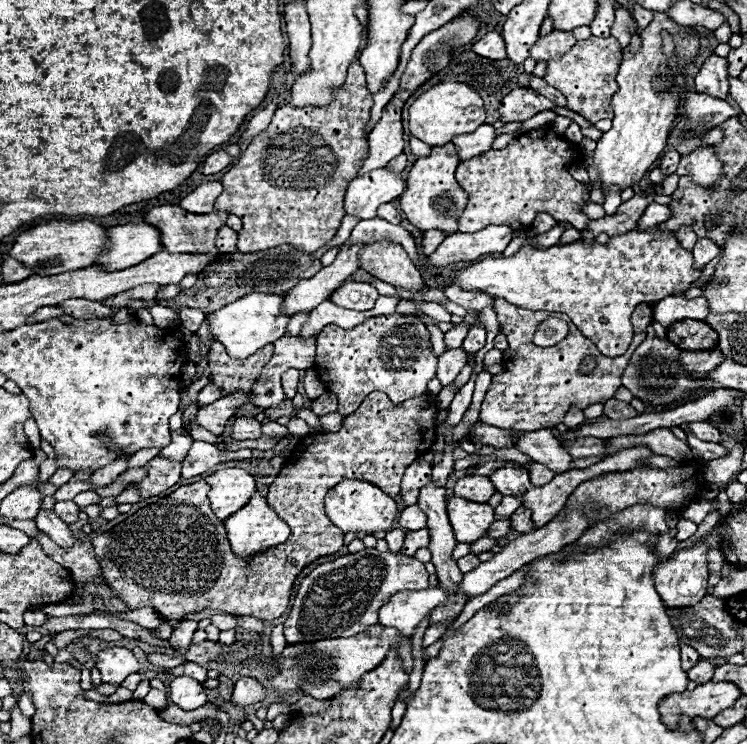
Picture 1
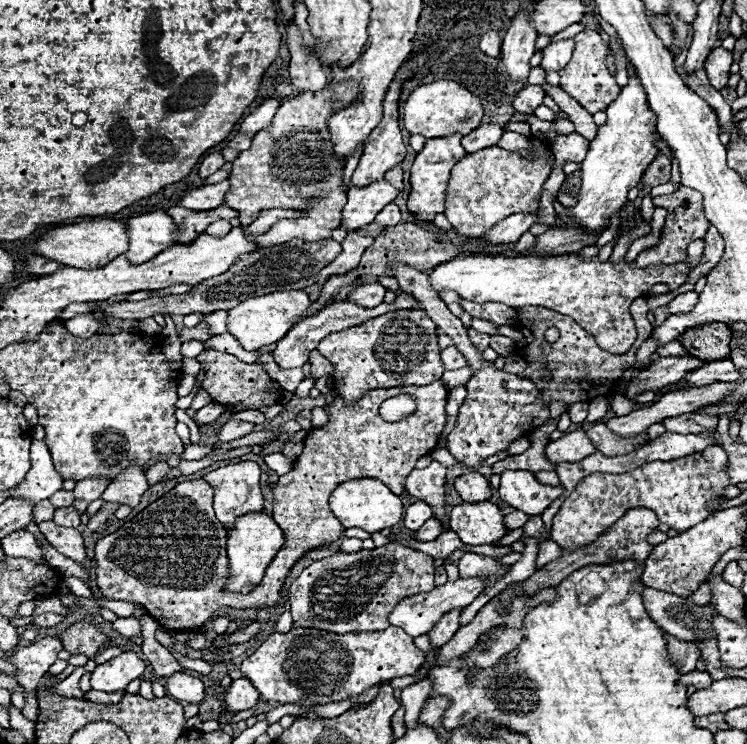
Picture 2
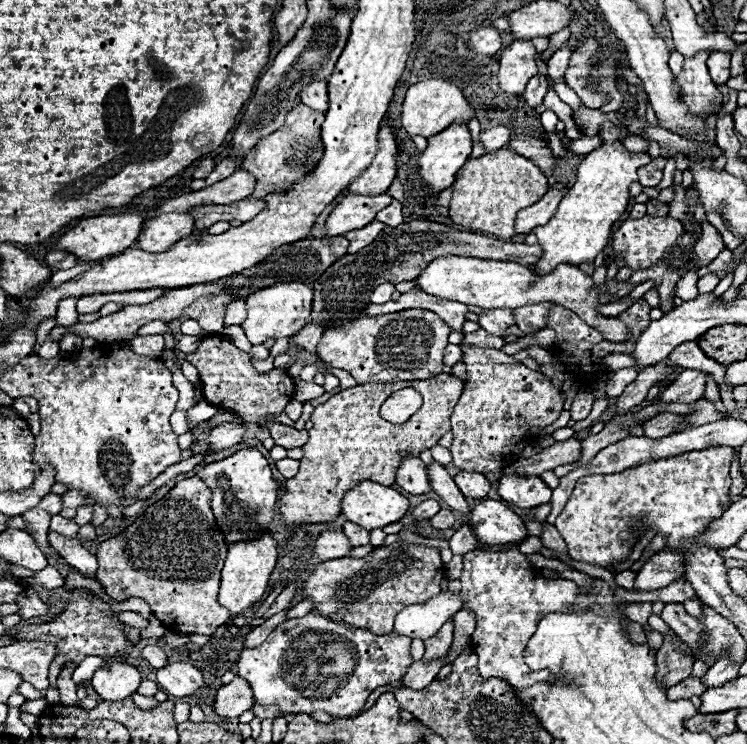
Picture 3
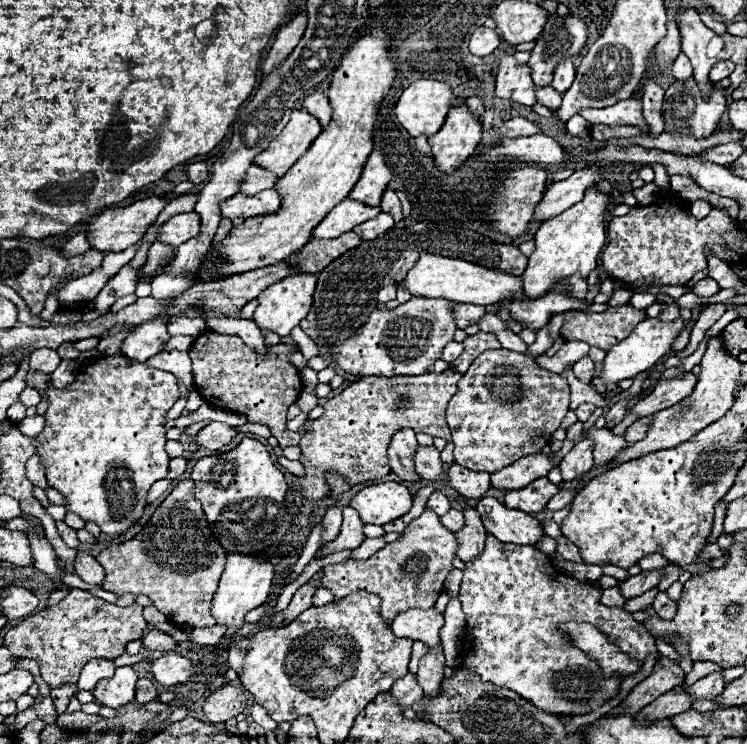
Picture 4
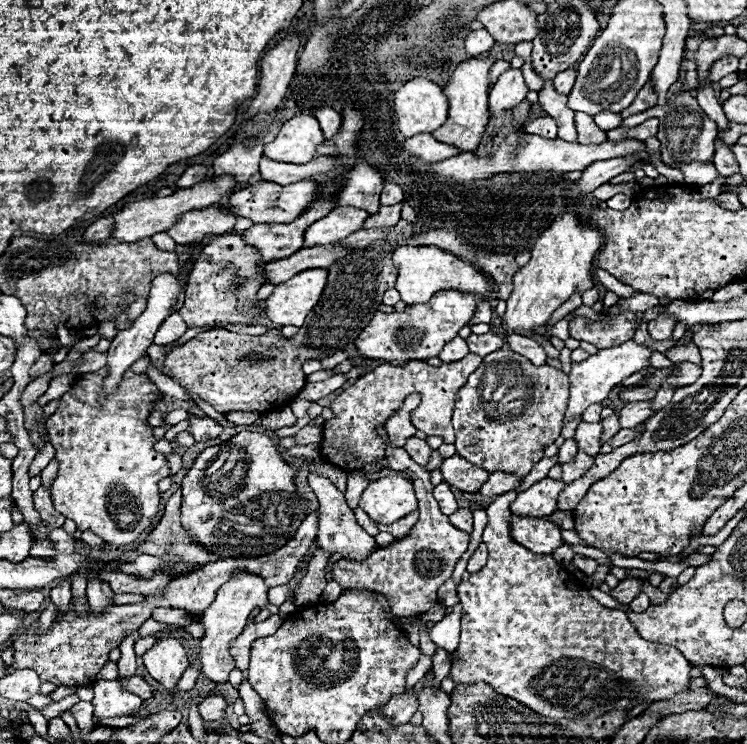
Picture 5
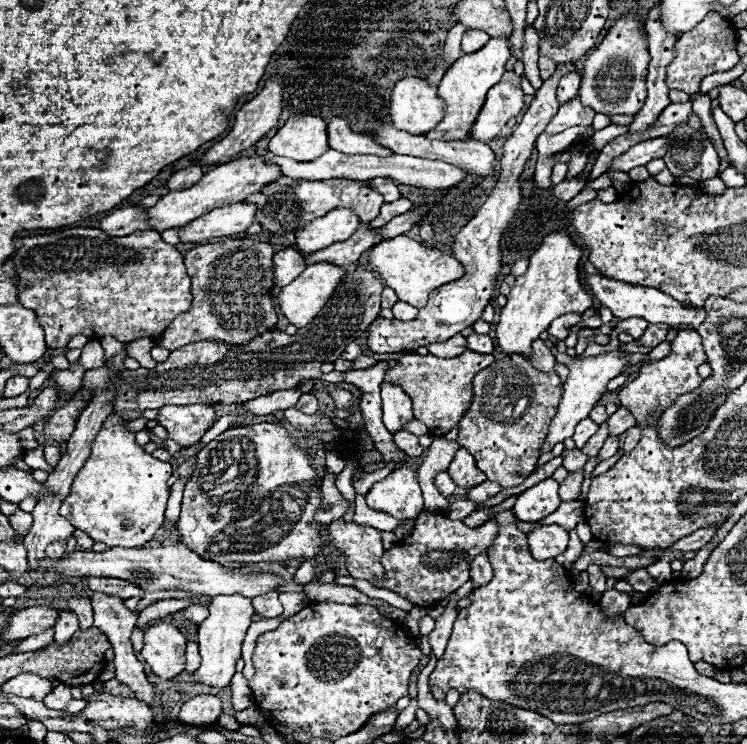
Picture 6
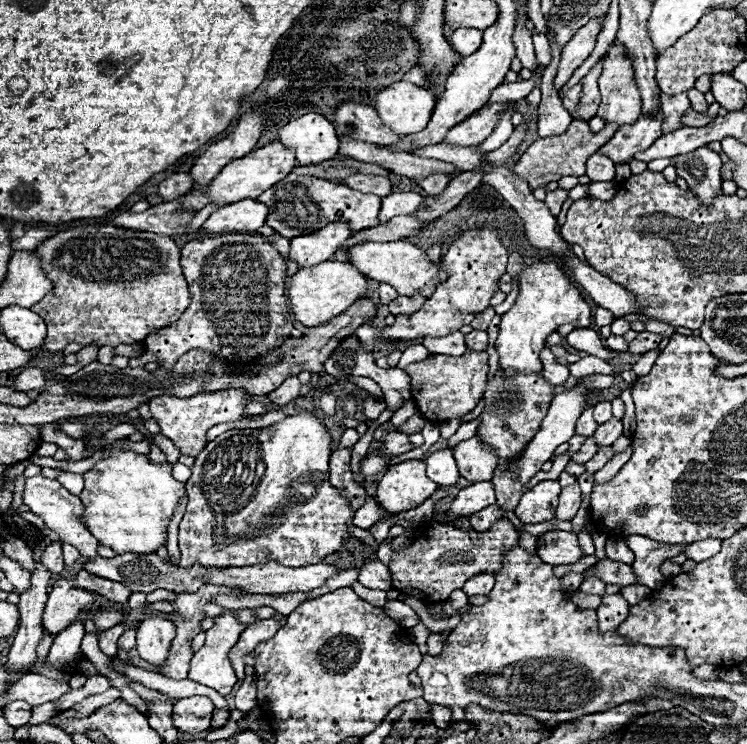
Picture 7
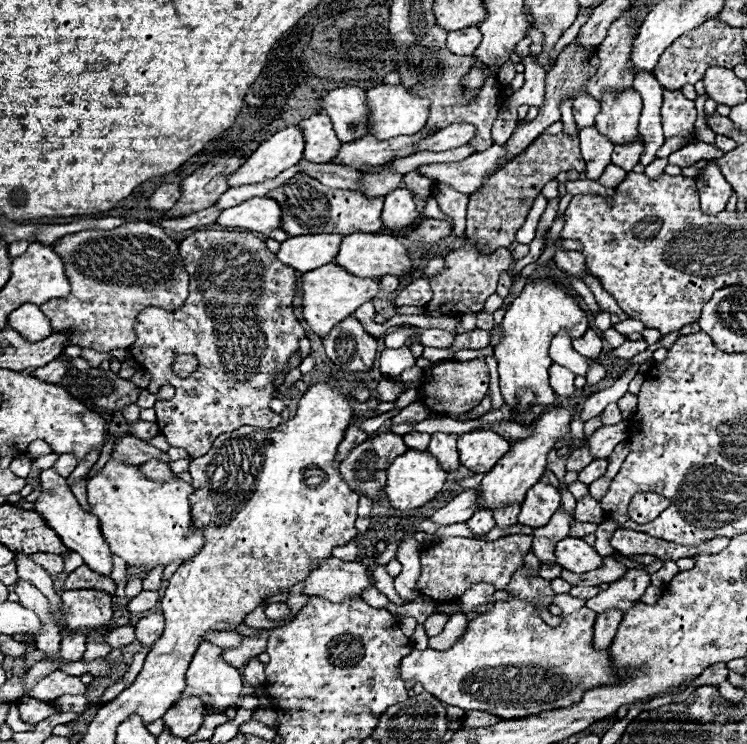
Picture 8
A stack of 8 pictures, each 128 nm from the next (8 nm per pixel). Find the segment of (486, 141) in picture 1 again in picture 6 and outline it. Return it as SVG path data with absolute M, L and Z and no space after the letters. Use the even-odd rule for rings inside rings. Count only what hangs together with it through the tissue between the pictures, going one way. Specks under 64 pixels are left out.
M576 96L574 100L570 100L568 104L564 104L558 114L552 118L552 122L546 126L548 134L556 134L562 132L570 126L590 126L592 124L592 116L596 116L596 112L592 112L592 108L584 106L580 102L580 96Z

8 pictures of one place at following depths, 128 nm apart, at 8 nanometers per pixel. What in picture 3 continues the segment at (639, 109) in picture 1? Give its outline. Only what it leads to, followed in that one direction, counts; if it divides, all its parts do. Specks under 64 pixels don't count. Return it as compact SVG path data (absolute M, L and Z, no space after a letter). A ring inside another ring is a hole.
M620 118L620 126L612 122L602 124L600 136L604 144L598 150L592 150L582 160L578 168L576 184L560 202L554 218L544 226L534 228L534 234L538 236L538 244L542 246L540 262L532 266L536 276L544 276L552 272L552 268L556 268L558 264L578 266L582 262L594 262L594 258L608 244L612 224L622 216L622 212L628 206L628 198L630 198L628 188L638 178L636 170L652 162L652 158L646 152L634 154L620 144L622 138L630 136L630 130L626 128L628 128L628 122L624 122L622 118Z

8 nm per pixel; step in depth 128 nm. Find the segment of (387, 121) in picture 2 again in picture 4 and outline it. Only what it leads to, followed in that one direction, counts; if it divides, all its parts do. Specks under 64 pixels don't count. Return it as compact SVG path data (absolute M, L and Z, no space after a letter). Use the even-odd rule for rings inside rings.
M374 150L362 168L360 180L356 182L356 186L350 192L350 200L364 202L368 206L378 206L382 192L386 190L390 178L392 178L390 170L384 164L380 150Z

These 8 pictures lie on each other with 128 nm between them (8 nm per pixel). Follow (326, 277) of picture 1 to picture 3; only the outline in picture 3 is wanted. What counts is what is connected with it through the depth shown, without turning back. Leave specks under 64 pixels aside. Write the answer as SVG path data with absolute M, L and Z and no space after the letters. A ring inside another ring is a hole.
M374 220L372 224L368 224L368 228L358 228L356 232L346 232L344 236L350 240L350 248L348 248L348 254L354 254L354 252L358 252L360 248L364 248L364 246L368 246L380 232L382 232L382 228L384 228L386 224L384 222L378 222L378 220Z

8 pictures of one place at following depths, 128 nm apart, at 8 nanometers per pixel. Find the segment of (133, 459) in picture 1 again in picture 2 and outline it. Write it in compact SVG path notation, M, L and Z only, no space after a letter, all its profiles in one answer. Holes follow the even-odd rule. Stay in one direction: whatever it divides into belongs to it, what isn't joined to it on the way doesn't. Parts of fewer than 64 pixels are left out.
M130 466L124 474L120 474L102 494L104 502L120 502L130 504L132 508L138 506L140 496L146 492L148 482L144 478L144 472L138 466Z

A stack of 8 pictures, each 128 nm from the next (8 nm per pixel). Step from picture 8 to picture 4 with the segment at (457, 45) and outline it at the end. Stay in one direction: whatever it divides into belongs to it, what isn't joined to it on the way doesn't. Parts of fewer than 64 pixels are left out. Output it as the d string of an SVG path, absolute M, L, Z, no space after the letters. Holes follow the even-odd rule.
M476 28L476 32L470 38L470 52L474 56L488 56L492 54L500 44L500 36L492 28Z

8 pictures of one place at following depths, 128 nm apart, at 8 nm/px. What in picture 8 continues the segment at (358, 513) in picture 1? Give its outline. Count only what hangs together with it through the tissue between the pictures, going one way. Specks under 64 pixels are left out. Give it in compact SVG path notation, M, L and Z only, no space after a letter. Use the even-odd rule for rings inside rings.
M408 448L404 454L400 454L386 470L386 476L388 476L386 496L396 510L414 510L414 508L428 504L440 494L448 478L448 474L440 468L438 460L430 452L414 450L414 448Z

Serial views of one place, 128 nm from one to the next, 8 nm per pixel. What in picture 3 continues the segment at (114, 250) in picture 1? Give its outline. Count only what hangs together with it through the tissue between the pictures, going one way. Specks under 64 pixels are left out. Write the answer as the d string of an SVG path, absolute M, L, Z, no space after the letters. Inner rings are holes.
M160 214L144 222L138 246L146 252L166 252L188 234L194 234L194 218L190 214Z

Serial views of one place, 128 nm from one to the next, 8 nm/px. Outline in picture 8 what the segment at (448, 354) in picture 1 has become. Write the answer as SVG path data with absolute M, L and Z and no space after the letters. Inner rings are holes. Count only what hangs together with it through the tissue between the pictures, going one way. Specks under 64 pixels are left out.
M428 328L428 330L422 330L422 334L420 334L420 344L422 344L422 346L448 348L452 342L454 342L454 334L448 334L448 332L444 332L444 330Z

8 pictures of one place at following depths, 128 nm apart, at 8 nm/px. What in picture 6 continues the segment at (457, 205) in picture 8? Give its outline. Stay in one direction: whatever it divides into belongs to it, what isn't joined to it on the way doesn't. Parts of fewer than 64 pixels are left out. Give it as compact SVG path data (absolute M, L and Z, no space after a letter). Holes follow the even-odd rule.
M328 150L324 156L312 160L312 162L296 162L290 158L270 156L272 162L276 162L282 168L284 176L292 176L294 180L330 180L330 178L346 178L346 180L370 180L370 178L394 178L400 184L410 184L418 188L428 190L440 190L454 186L466 178L466 172L440 162L440 160L426 160L426 158L414 158L414 156L402 156L394 154L390 158L378 158L378 156L346 156L336 150Z

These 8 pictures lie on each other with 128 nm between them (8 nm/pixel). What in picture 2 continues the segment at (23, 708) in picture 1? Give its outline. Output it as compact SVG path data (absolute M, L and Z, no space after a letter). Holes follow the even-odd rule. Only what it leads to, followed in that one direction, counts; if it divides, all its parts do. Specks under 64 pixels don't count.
M42 638L26 648L20 648L8 658L8 662L16 668L16 680L24 686L26 692L38 688L42 676L56 662L56 654L60 650L62 642L58 638ZM32 694L26 696L26 706L24 706L22 714L24 714L28 720L36 720L36 716L38 716L38 700L36 700L36 696L32 696Z

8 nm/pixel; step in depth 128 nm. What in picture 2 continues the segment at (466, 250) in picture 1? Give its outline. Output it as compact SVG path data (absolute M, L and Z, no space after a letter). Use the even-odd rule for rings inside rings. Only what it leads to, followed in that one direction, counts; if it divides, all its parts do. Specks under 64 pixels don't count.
M536 212L512 214L506 220L502 220L500 224L496 224L486 236L482 236L482 240L486 244L508 244L508 242L516 242L536 222L538 222L538 214Z

